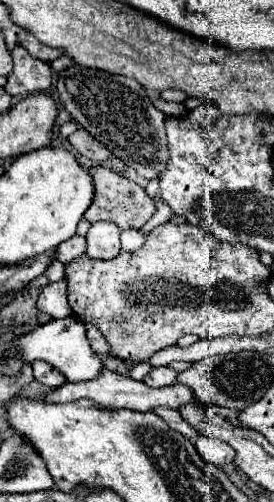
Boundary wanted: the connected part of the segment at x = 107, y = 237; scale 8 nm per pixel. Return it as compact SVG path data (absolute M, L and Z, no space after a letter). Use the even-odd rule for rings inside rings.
M94 223L86 235L86 255L90 259L112 259L120 251L120 229L116 223Z

